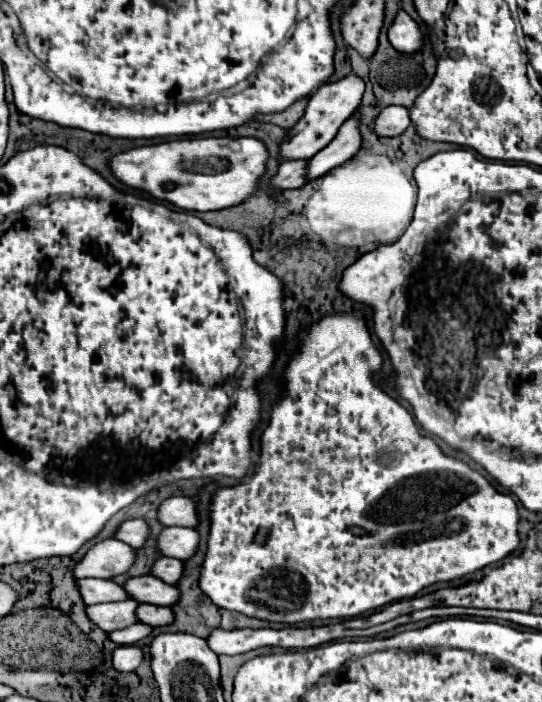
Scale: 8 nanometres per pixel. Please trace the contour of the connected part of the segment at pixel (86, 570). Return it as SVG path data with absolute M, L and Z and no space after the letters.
M108 538L88 550L88 554L76 564L76 578L116 578L126 574L136 562L136 550L132 546Z

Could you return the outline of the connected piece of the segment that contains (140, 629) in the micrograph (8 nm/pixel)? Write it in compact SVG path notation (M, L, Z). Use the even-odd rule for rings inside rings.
M138 622L134 626L128 626L128 628L122 628L122 630L114 630L108 636L116 644L136 644L138 640L142 640L142 638L146 638L150 634L152 634L152 626Z

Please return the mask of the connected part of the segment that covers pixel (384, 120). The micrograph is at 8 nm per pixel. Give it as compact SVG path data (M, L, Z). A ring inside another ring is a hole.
M386 106L376 118L374 130L380 136L400 136L410 126L410 110L400 106Z

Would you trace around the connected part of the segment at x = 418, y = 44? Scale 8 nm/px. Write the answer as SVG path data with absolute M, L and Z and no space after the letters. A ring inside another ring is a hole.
M404 10L398 12L394 24L388 30L388 38L398 52L418 52L424 46L424 34L420 30L420 24L412 20Z

